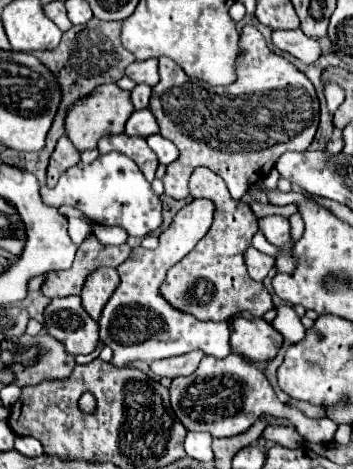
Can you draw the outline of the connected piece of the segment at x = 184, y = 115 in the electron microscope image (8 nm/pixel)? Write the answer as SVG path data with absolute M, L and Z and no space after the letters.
M244 26L238 42L240 54L236 58L236 80L228 86L210 86L200 80L188 78L184 70L170 58L160 58L160 82L152 88L150 96L150 112L158 120L160 134L168 138L178 150L180 156L172 164L166 166L166 174L162 176L164 194L184 200L188 198L188 178L198 166L206 166L216 172L228 186L234 198L242 198L248 188L256 182L262 182L270 170L274 168L276 160L288 152L304 152L318 128L318 98L314 92L312 82L296 70L286 58L268 50L262 34L254 26Z

